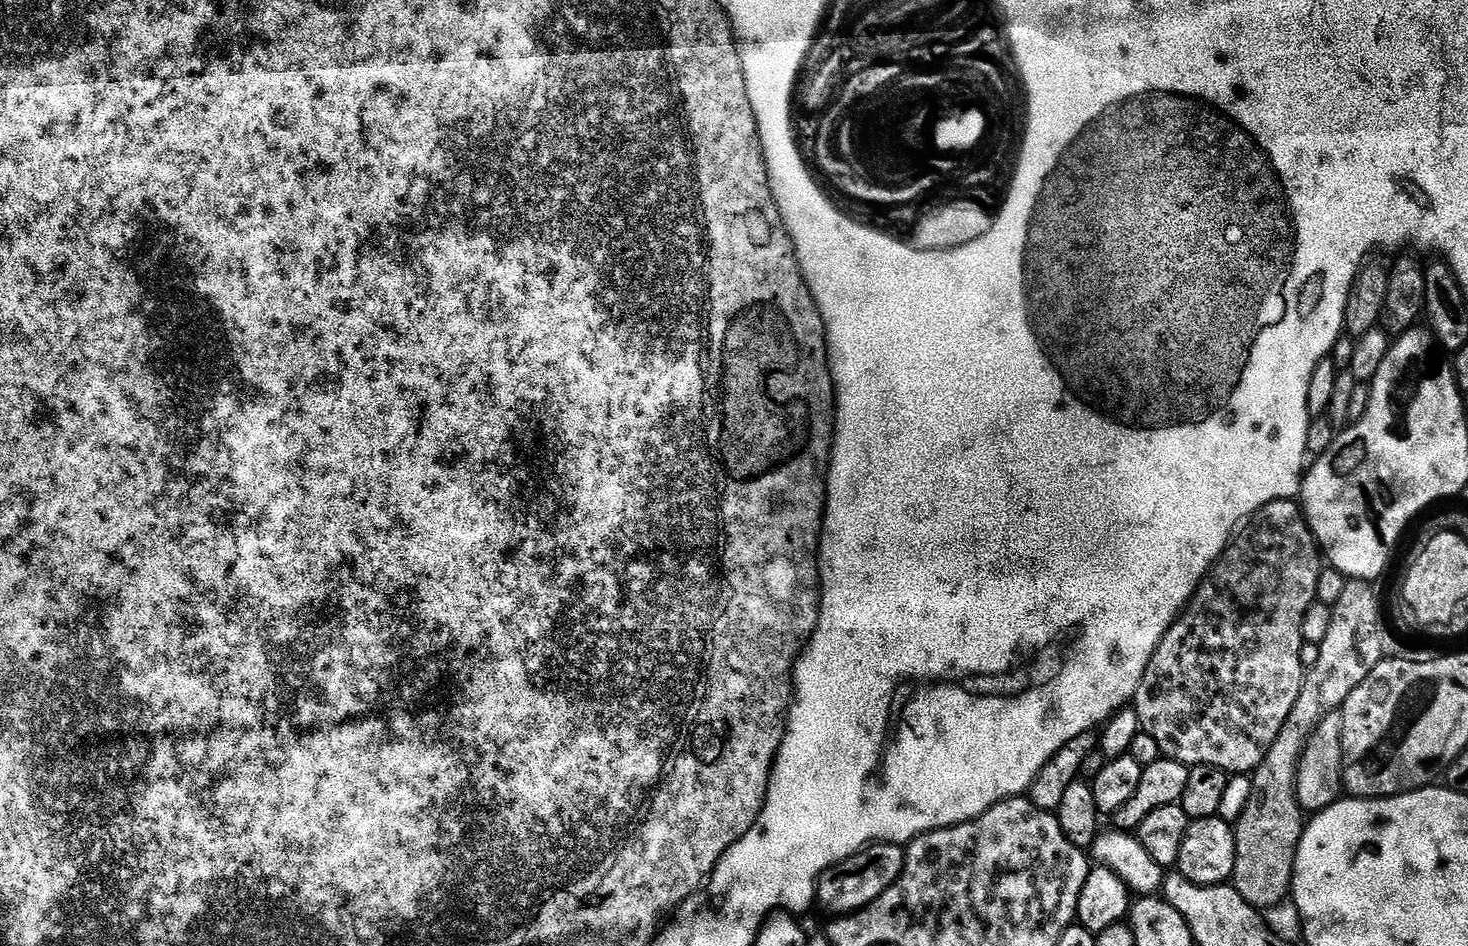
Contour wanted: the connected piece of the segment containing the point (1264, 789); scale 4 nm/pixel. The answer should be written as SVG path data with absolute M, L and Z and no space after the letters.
M1294 706L1276 741L1265 752L1264 761L1251 773L1252 790L1246 798L1252 801L1252 808L1246 808L1248 816L1243 816L1244 824L1234 824L1240 830L1240 856L1236 859L1231 883L1244 901L1257 910L1272 908L1289 895L1296 848L1300 845L1306 820L1304 809L1296 801L1296 770L1304 745L1325 716L1324 708Z

